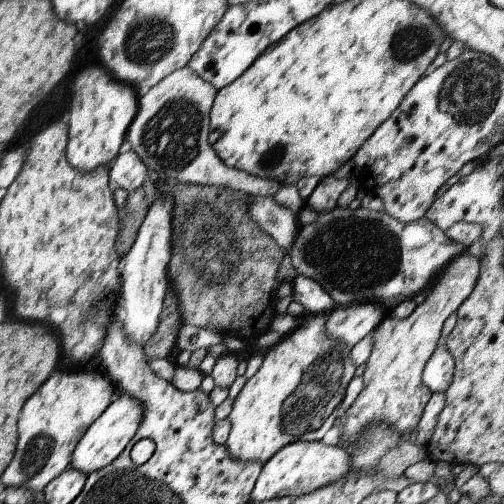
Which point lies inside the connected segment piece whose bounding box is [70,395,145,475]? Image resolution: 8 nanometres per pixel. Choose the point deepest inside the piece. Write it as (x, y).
(110, 433)

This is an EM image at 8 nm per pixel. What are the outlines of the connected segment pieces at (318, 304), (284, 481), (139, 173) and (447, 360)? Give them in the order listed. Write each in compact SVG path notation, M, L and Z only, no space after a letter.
M296 275L290 282L293 300L302 304L305 311L312 314L330 314L338 305L333 298L311 278Z
M298 440L283 446L272 458L264 462L258 480L255 482L251 500L262 502L271 498L296 497L321 489L347 477L351 469L351 454L344 446L333 446L327 440Z
M132 149L120 153L109 168L109 187L111 191L118 190L126 193L136 190L143 185L149 169L142 159Z
M441 341L423 370L423 381L433 393L446 393L454 373L454 357Z

